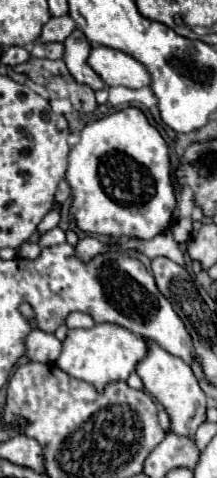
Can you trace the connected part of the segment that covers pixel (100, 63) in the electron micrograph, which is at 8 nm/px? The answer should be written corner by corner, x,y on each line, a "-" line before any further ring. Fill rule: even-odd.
93,45
87,57
87,63
109,87
123,85
131,89
141,89
141,87
147,87
151,81
147,69
139,61
111,47

